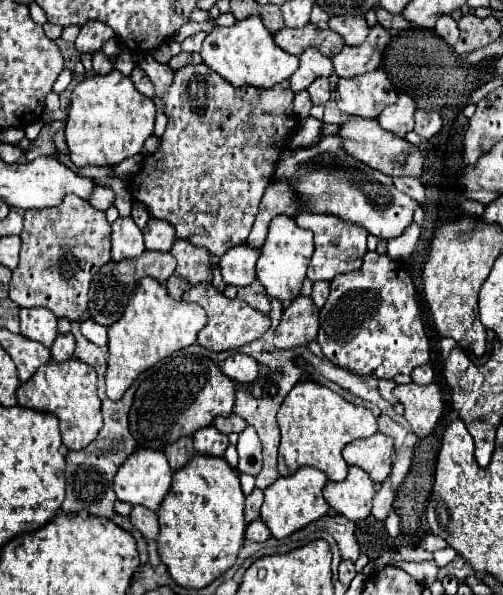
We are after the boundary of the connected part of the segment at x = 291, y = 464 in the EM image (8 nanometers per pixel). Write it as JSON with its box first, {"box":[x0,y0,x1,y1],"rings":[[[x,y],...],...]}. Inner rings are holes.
{"box":[277,381,377,482],"rings":[[[312,381],[299,382],[291,388],[277,412],[277,424],[281,428],[281,446],[277,460],[279,474],[291,476],[303,466],[313,466],[325,472],[333,482],[341,482],[347,476],[349,466],[341,456],[343,446],[351,440],[373,436],[377,432],[377,422],[371,410],[353,406],[333,390]]]}

